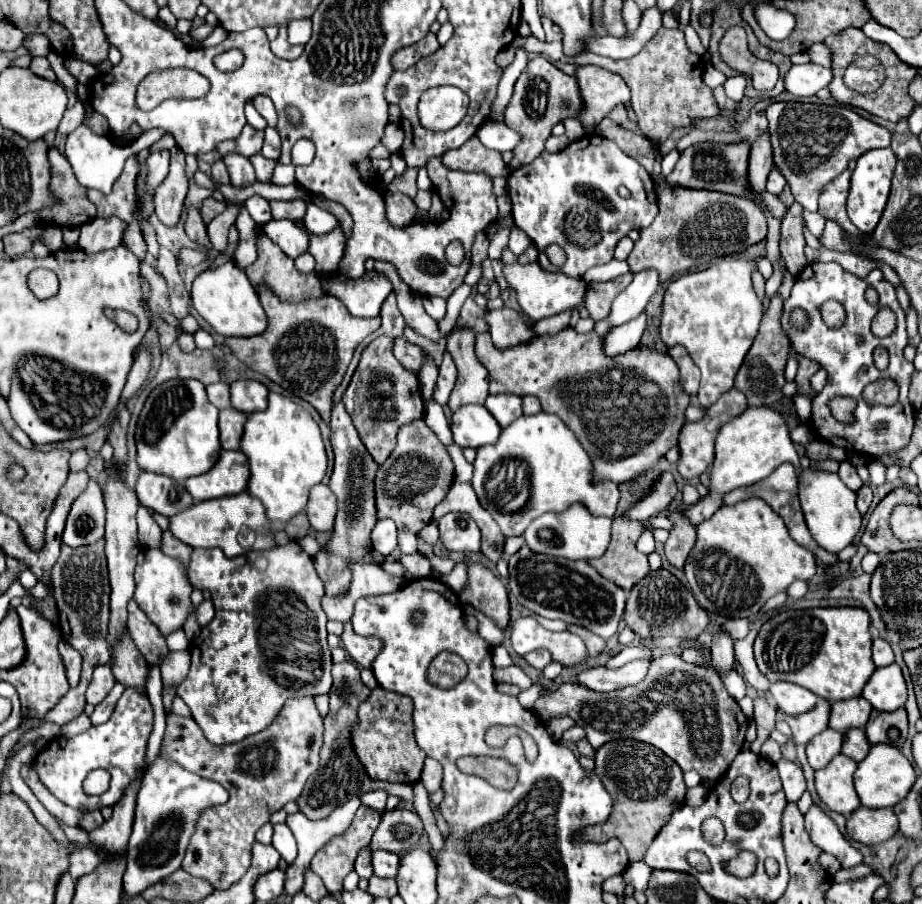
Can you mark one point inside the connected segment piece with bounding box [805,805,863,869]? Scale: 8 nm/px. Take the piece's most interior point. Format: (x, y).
(823, 832)

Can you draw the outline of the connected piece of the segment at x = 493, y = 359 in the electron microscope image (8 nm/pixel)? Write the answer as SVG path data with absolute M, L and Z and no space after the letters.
M571 327L557 335L539 335L535 341L497 349L491 343L489 333L479 333L475 341L475 355L489 371L489 391L491 393L513 393L513 395L535 395L541 401L545 413L561 417L567 427L575 433L593 463L593 481L615 481L625 483L647 469L651 469L659 457L663 457L671 447L677 445L679 431L685 423L685 409L691 397L683 393L679 381L679 369L669 355L649 351L647 347L635 347L613 359L605 357L601 351L601 337L591 331L585 335L575 333Z

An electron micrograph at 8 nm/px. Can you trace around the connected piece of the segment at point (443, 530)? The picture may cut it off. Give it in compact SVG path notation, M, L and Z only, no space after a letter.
M447 513L439 521L439 539L449 551L475 553L479 551L479 527L471 517L459 513Z

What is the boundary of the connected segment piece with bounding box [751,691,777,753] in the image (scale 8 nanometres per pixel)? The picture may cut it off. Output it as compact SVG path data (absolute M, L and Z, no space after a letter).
M765 691L765 695L761 693L755 699L755 717L753 717L753 721L757 723L757 739L751 743L751 749L755 753L759 753L761 745L765 743L771 729L775 727L775 719L777 719L777 709L775 709L775 705L771 705L767 701L767 691Z

